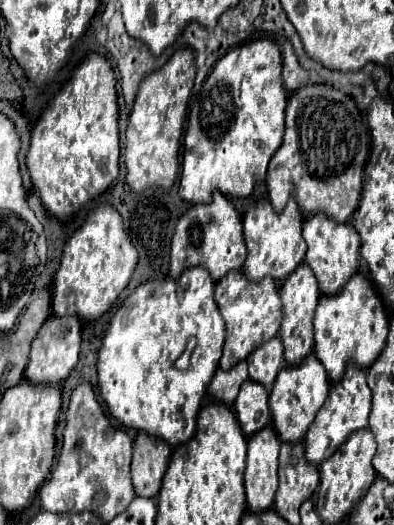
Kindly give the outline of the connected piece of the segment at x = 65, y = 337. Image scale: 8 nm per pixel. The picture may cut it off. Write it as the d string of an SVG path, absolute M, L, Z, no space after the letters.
M52 315L52 317L48 317L32 341L30 361L26 367L26 379L30 379L32 383L62 383L78 361L80 341L82 341L80 319L76 315L70 315L70 317Z

